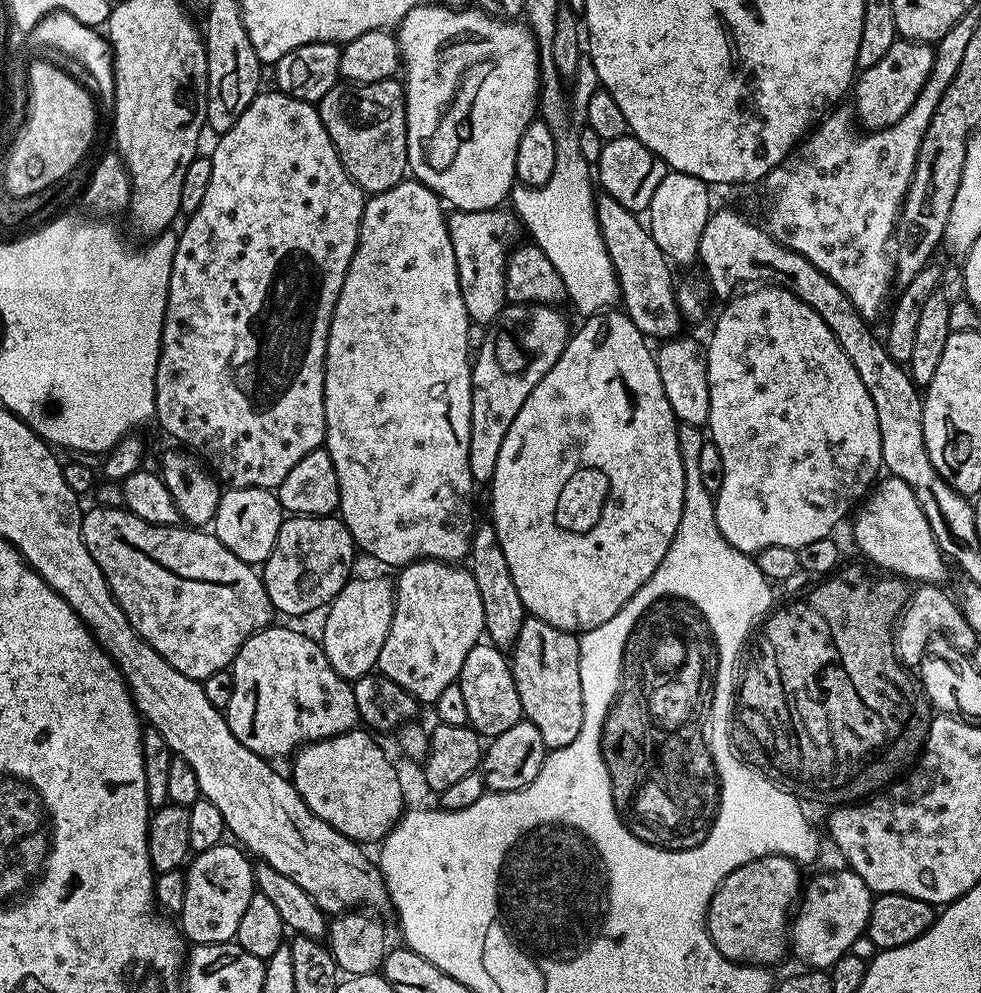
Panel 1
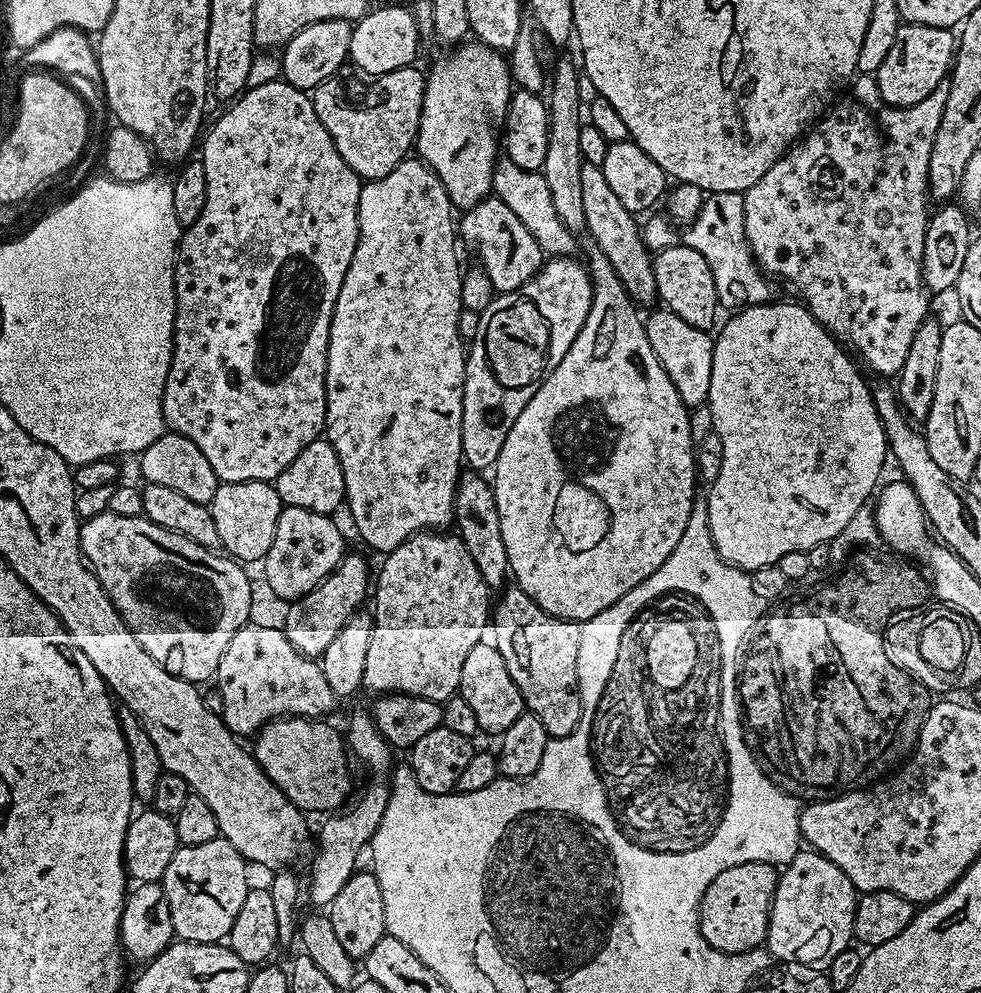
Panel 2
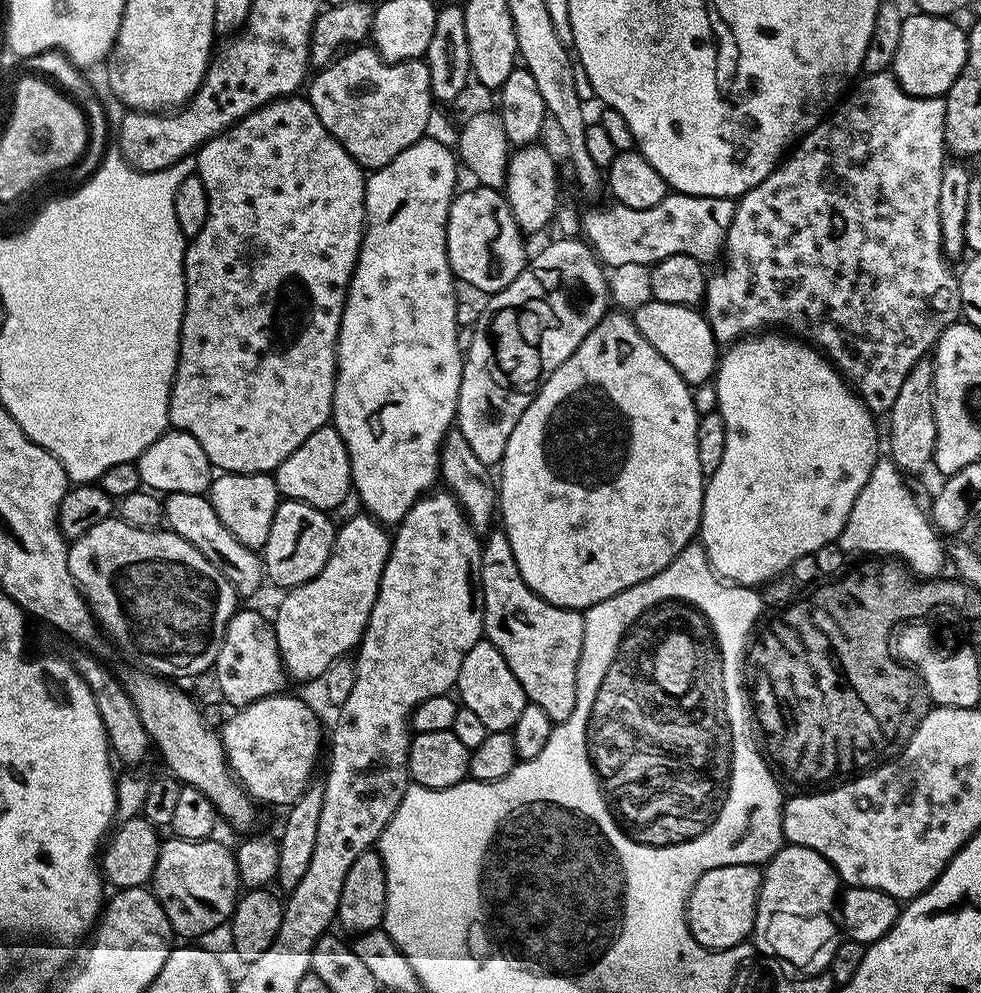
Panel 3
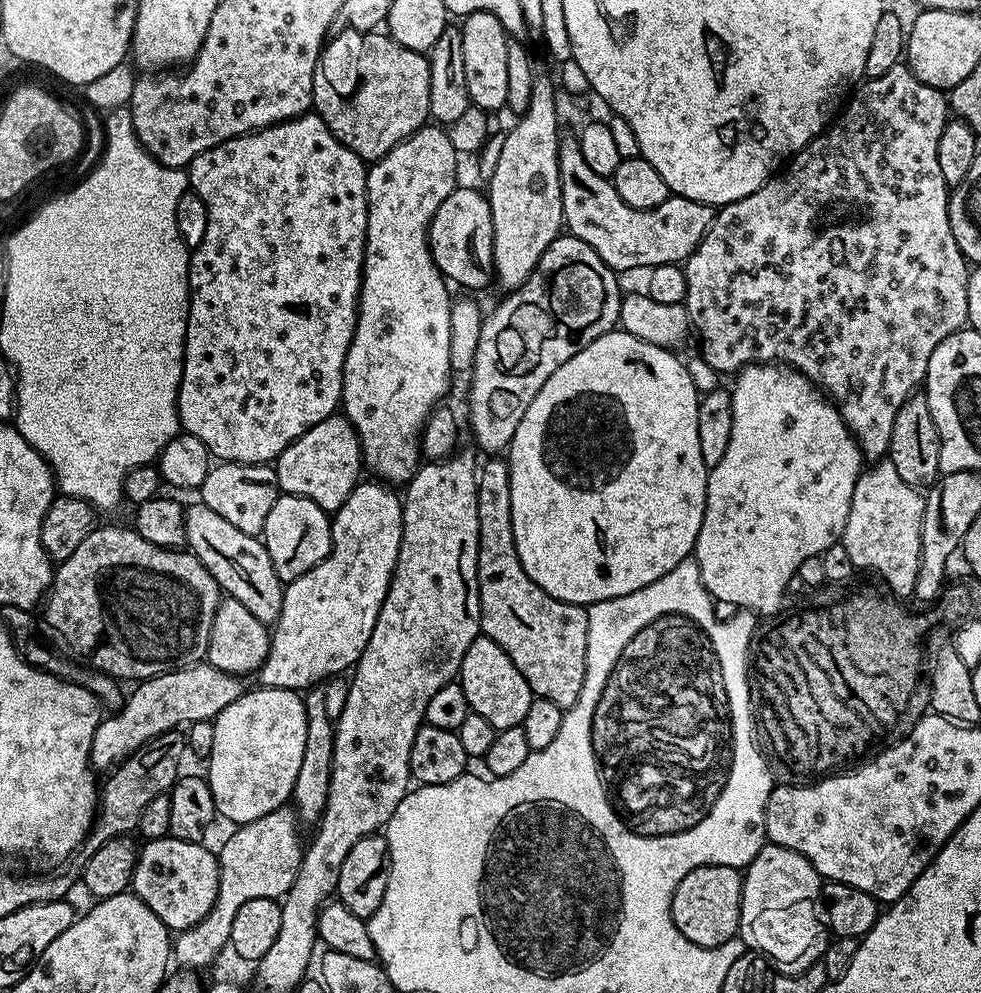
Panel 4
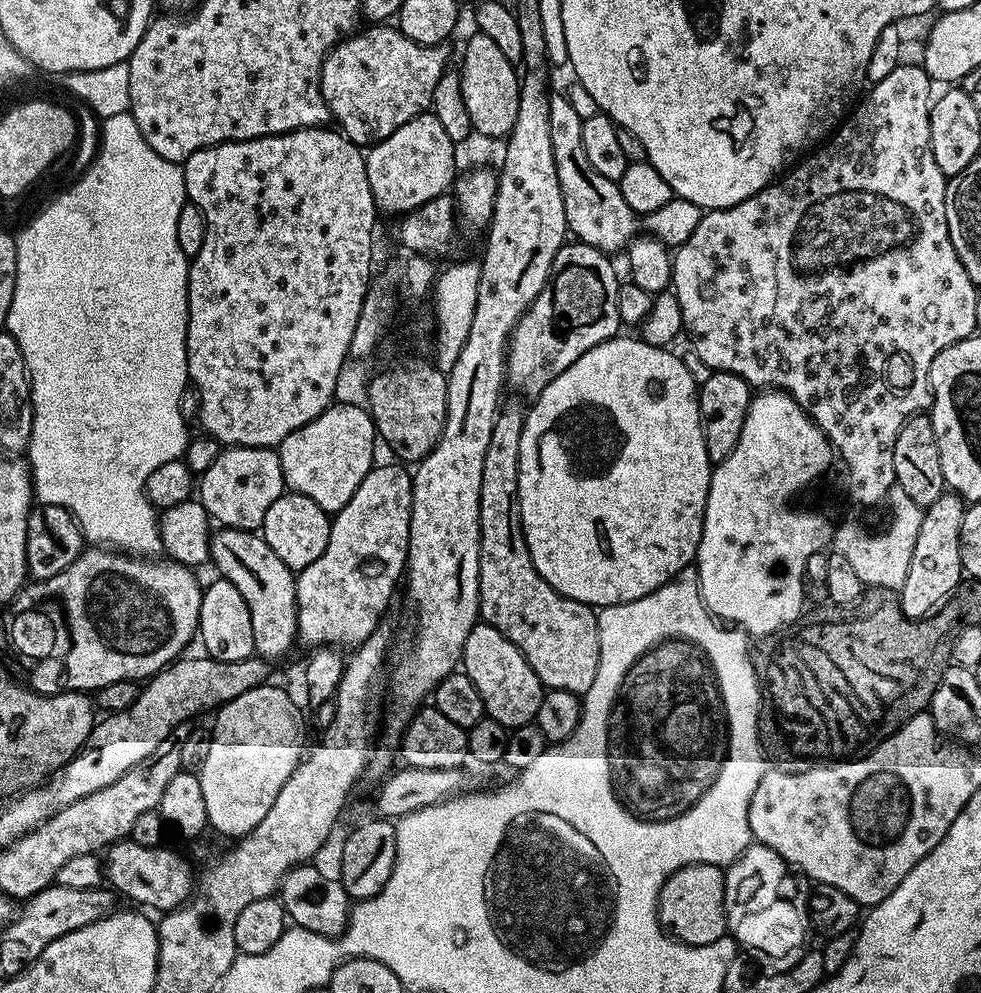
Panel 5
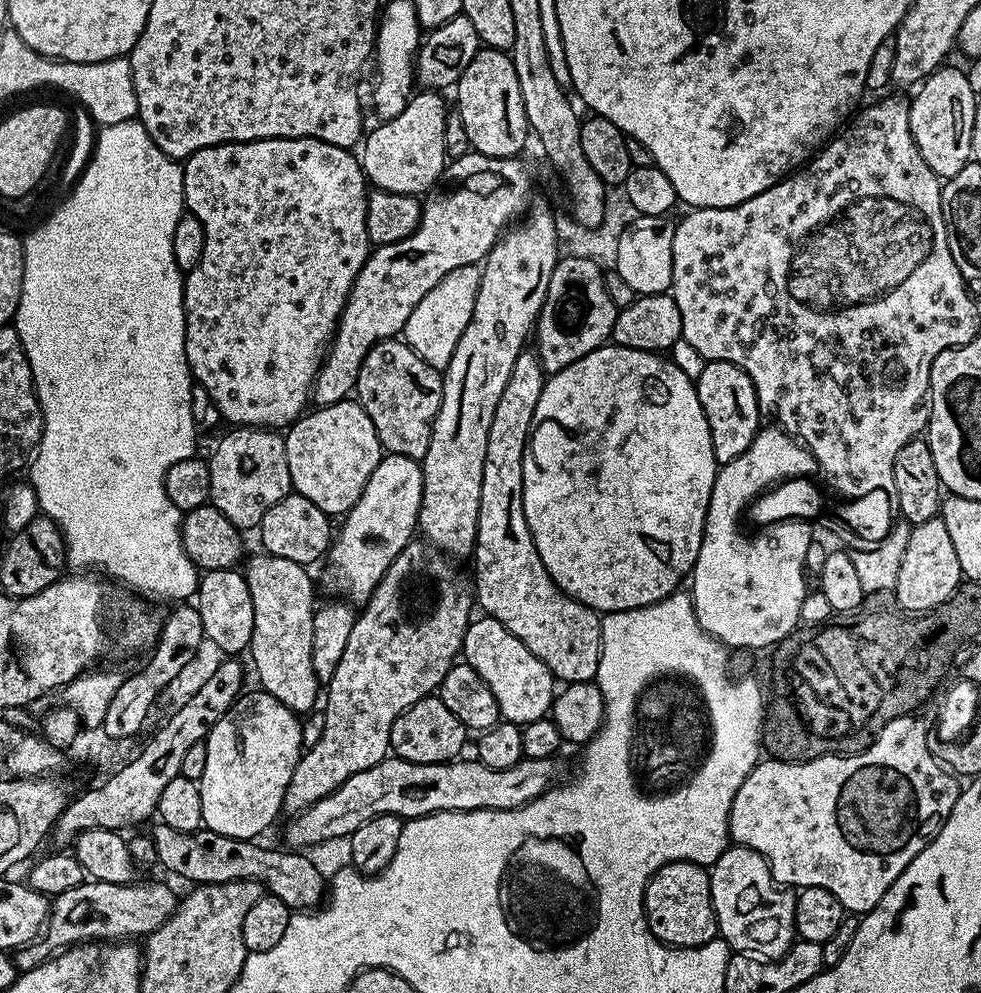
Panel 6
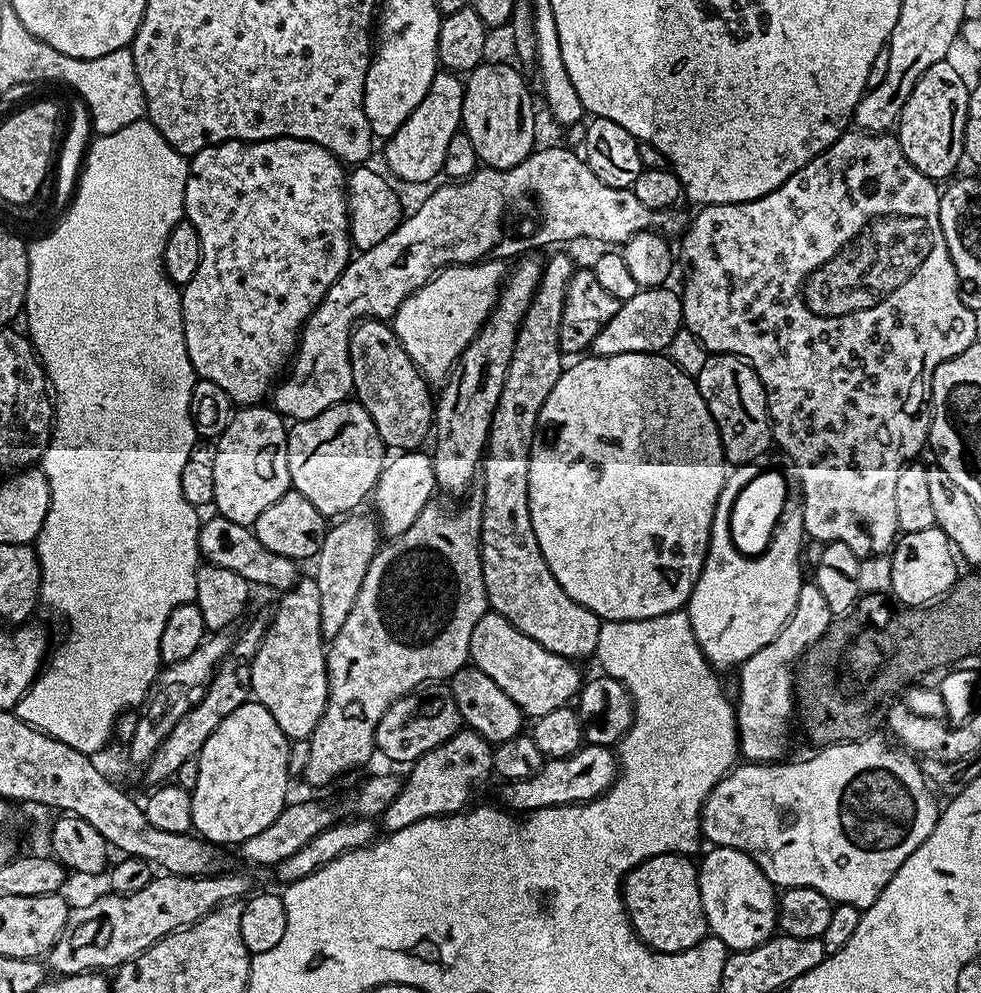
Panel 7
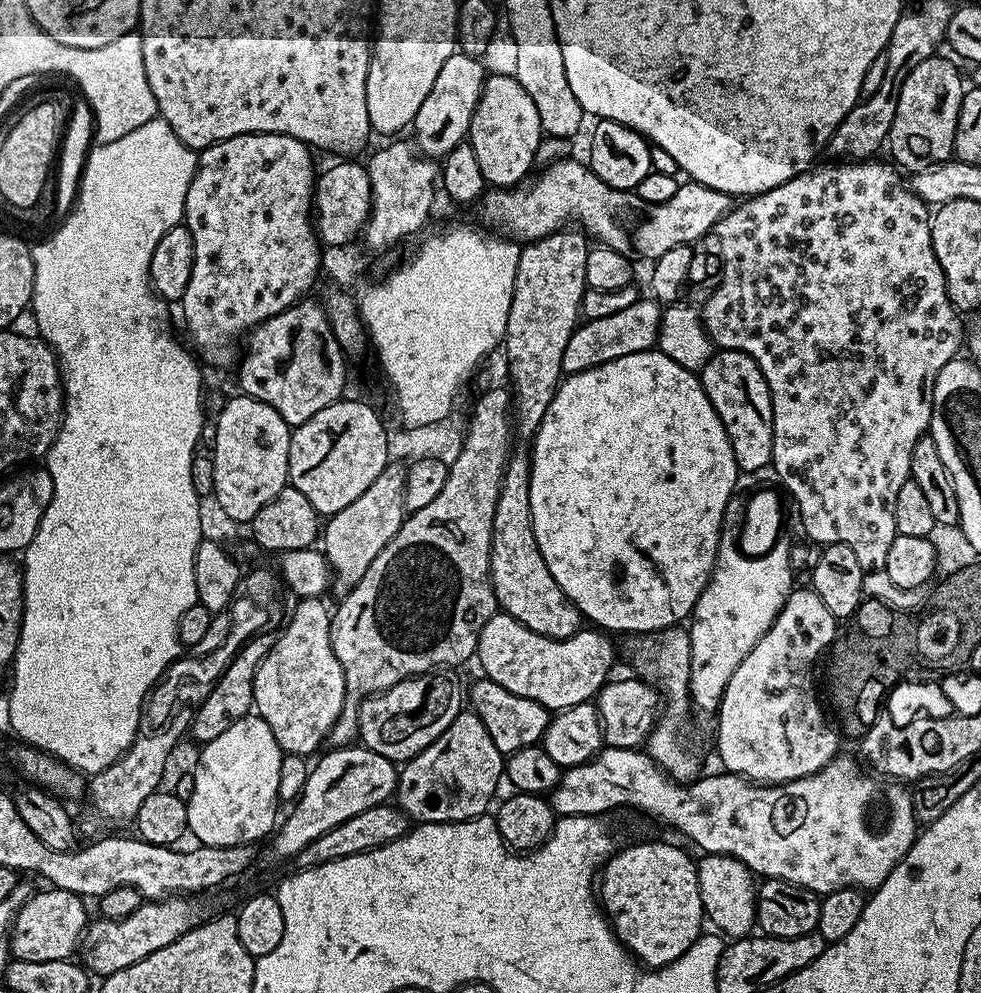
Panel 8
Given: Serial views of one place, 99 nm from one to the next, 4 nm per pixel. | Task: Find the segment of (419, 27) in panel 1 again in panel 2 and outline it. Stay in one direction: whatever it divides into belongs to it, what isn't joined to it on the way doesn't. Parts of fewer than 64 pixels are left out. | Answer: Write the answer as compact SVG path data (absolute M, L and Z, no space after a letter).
M479 42L468 43L453 47L449 56L438 57L432 69L427 69L420 129L414 145L419 159L435 170L446 194L460 210L473 208L478 202L487 200L492 192L492 173L496 171L498 159L498 125L508 115L508 103L514 91L512 69L505 53Z

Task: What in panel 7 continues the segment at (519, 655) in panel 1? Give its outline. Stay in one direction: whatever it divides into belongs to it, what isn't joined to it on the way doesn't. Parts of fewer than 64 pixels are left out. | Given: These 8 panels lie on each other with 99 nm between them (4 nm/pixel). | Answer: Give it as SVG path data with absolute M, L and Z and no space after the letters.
M556 250L552 257L542 264L540 284L536 288L534 298L530 302L530 310L520 323L520 329L514 342L514 354L510 358L510 366L506 370L506 378L502 386L502 394L498 398L498 406L492 415L488 431L488 447L484 449L482 461L482 480L484 476L484 493L482 499L482 526L480 527L480 557L482 558L482 578L488 595L488 607L493 612L502 614L526 638L534 638L538 646L550 650L550 654L558 654L567 660L583 662L587 656L596 656L598 634L602 623L600 617L586 606L574 602L566 590L554 578L550 566L546 566L546 558L542 558L542 550L538 546L538 538L534 538L534 526L530 522L530 454L532 439L536 433L538 414L550 398L550 390L554 390L554 382L558 382L560 373L566 367L565 357L560 350L558 328L562 326L562 306L566 302L566 286L574 271L574 263L564 250Z

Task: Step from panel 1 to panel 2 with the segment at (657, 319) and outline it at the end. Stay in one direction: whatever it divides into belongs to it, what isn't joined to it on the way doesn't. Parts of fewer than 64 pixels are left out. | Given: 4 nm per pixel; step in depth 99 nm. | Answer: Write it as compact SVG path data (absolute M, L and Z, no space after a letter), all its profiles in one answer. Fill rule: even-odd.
M599 164L582 166L582 207L586 213L587 235L610 258L610 266L624 283L624 289L637 305L643 306L657 299L653 253L644 244L644 233L637 217L614 194L614 189L606 183L606 174ZM637 220L637 224L636 224Z

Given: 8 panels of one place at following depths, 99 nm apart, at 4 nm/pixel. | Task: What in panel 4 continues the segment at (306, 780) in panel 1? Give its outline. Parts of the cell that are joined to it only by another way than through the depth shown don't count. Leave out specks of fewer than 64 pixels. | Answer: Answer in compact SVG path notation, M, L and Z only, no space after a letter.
M256 686L253 692L252 689L244 691L238 702L230 702L230 706L218 713L212 724L214 746L212 753L206 757L206 779L214 794L217 813L239 826L270 814L270 810L285 807L292 800L295 778L301 769L302 754L306 747L304 696L299 691L291 692L285 688Z

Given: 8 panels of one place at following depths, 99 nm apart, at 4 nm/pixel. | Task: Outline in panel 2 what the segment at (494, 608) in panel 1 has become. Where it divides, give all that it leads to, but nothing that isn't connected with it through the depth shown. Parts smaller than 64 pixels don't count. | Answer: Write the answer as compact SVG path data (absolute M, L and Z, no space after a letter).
M468 470L461 475L456 487L454 528L460 541L466 546L470 558L474 558L474 566L478 566L478 574L482 574L482 578L488 584L489 589L500 590L510 580L506 542L502 542L502 522L498 518L496 489L489 481L487 484L480 476L483 475L476 470Z

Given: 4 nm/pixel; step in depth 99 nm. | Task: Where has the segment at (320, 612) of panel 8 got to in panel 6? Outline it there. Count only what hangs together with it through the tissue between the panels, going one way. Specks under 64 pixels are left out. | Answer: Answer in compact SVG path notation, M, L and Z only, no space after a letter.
M249 555L242 568L254 602L254 634L250 645L252 664L263 691L278 698L278 702L292 712L307 714L318 704L318 681L314 662L310 662L310 642L314 642L314 603L309 569L298 562L290 562L290 558L259 555Z

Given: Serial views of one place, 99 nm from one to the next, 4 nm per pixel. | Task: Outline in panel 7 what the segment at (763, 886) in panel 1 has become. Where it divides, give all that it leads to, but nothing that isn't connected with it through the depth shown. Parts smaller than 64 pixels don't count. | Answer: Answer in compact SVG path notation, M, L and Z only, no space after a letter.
M667 852L644 860L624 878L624 909L636 935L657 952L685 952L709 935L700 897L700 873L684 854Z

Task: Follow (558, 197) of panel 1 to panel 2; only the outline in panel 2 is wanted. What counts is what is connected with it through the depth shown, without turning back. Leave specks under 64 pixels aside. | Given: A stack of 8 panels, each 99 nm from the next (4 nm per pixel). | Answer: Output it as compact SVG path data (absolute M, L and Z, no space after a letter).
M506 158L497 159L496 171L492 173L492 192L502 202L506 202L506 206L510 206L510 210L514 210L518 218L522 218L522 226L526 226L526 230L534 234L538 246L549 257L568 256L575 253L572 252L575 248L577 251L577 237L569 228L562 226L555 213L554 198L550 198L550 186L546 186L543 174L522 170Z

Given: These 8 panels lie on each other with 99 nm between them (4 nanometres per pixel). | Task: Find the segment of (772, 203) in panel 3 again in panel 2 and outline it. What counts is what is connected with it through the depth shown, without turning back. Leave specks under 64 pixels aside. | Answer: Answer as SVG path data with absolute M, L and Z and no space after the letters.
M868 74L857 75L851 88L852 97L849 100L837 99L817 119L811 131L799 142L793 144L780 157L780 160L774 162L774 166L770 166L770 170L766 170L766 174L762 174L762 178L758 178L758 182L754 182L754 186L750 186L744 193L746 238L750 250L756 258L756 263L764 269L765 273L771 274L781 281L783 281L782 279L789 280L804 295L803 303L808 311L814 314L816 321L831 336L835 336L845 349L855 353L859 363L869 373L871 373L870 371L877 372L880 378L892 378L902 370L902 366L906 362L906 354L910 350L910 342L914 342L914 334L918 330L918 326L922 326L922 322L929 319L930 316L930 312L928 312L930 293L924 286L924 275L922 274L922 252L926 242L926 230L930 215L928 171L930 170L930 150L934 150L934 134L938 134L938 126L942 122L942 110L946 110L946 97L950 95L950 86L948 80L943 80L938 82L938 86L934 86L934 91L929 96L922 98L922 102L918 102L914 106L909 108L879 106L880 108L874 109L873 112L873 77Z

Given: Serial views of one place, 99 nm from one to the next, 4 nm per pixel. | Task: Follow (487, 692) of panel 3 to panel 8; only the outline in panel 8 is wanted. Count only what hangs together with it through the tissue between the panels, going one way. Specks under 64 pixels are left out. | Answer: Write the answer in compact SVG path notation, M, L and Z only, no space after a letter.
M500 610L482 626L475 659L480 660L480 668L484 671L481 673L498 682L498 686L506 686L510 694L530 698L530 702L538 702L549 710L559 710L589 703L608 683L613 675L612 663L616 660L612 640L609 633L592 626L565 640L551 640L534 634L534 630Z

